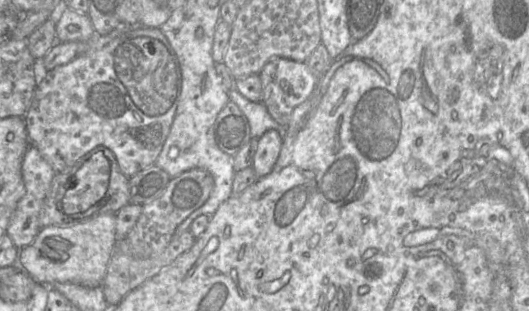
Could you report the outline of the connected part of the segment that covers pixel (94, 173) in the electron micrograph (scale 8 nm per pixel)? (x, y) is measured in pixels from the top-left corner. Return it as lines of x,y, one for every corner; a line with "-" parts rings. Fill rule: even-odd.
102,152
94,153
75,174
62,199
62,211
76,214
98,204
106,194
110,180
110,162

